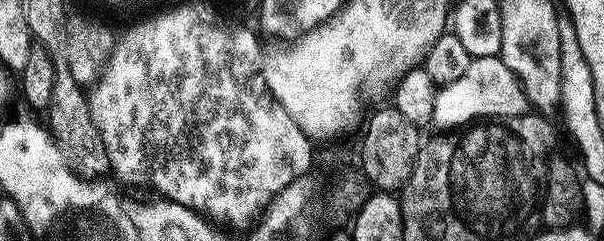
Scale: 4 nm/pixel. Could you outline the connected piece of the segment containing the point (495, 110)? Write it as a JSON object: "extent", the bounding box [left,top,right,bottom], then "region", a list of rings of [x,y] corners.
{"extent":[432,56,527,129],"region":[[[501,56],[475,57],[471,60],[468,71],[464,71],[464,75],[456,79],[456,83],[443,85],[435,92],[432,125],[438,129],[454,129],[457,125],[469,126],[479,119],[521,117],[527,109],[526,93],[522,90],[521,82],[510,72]]]}

